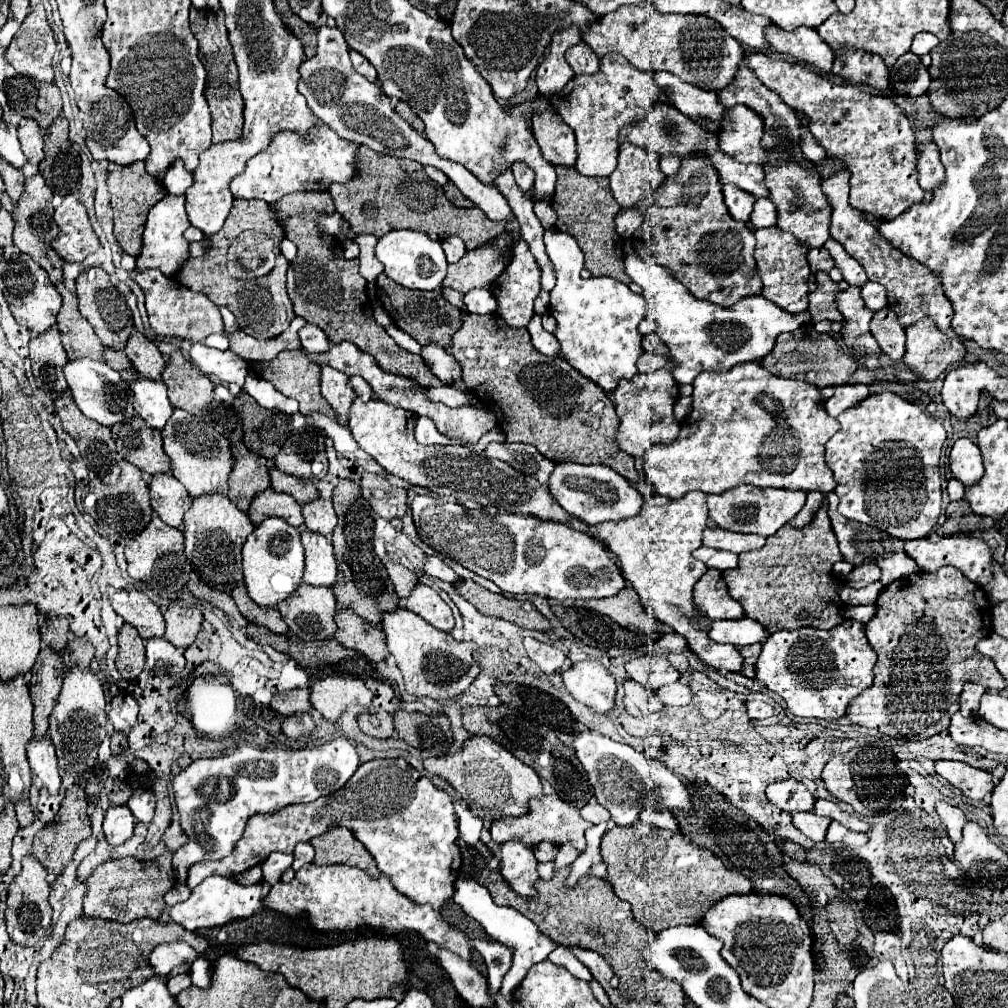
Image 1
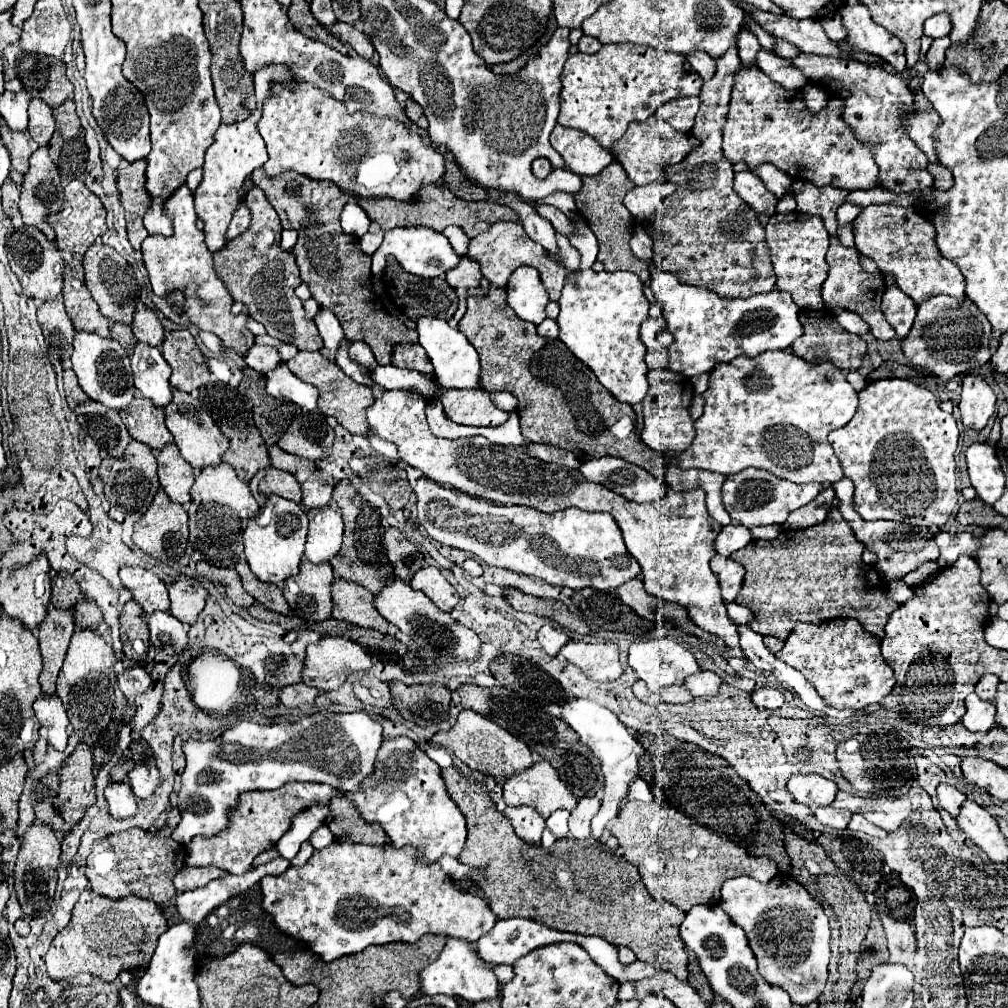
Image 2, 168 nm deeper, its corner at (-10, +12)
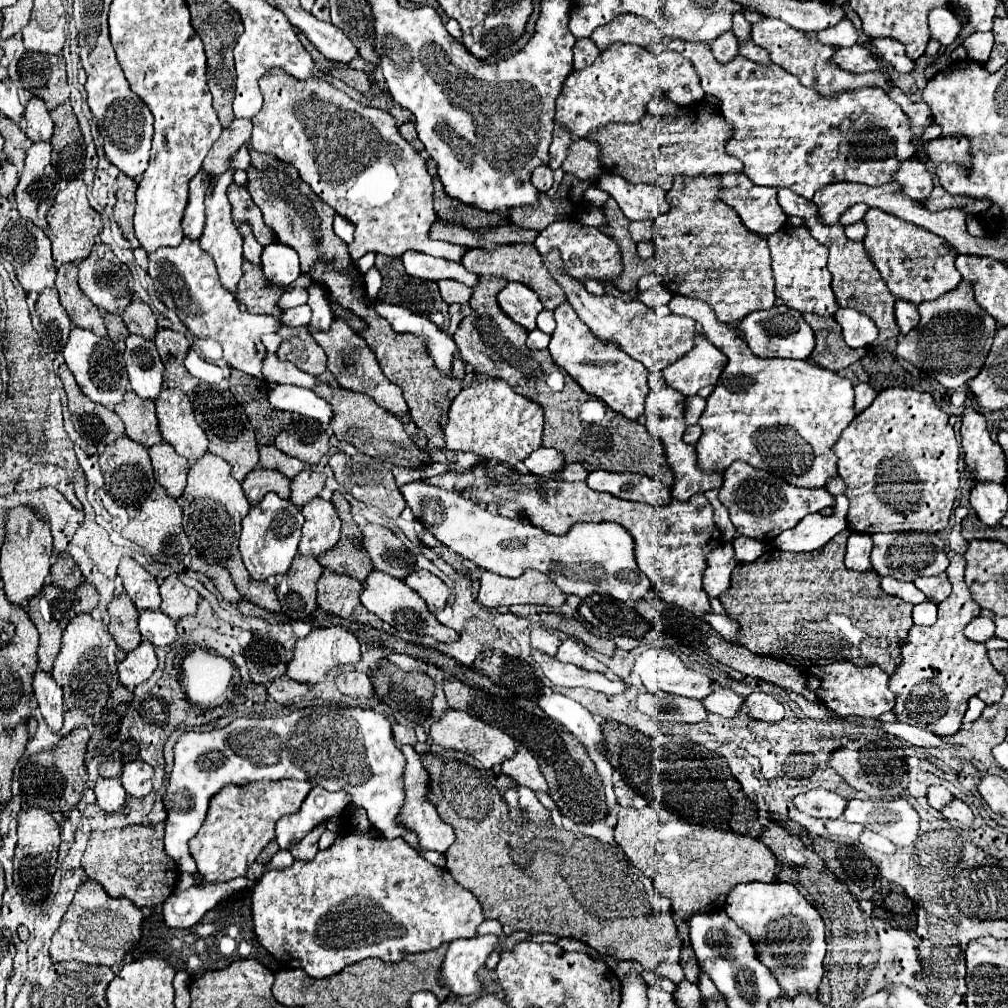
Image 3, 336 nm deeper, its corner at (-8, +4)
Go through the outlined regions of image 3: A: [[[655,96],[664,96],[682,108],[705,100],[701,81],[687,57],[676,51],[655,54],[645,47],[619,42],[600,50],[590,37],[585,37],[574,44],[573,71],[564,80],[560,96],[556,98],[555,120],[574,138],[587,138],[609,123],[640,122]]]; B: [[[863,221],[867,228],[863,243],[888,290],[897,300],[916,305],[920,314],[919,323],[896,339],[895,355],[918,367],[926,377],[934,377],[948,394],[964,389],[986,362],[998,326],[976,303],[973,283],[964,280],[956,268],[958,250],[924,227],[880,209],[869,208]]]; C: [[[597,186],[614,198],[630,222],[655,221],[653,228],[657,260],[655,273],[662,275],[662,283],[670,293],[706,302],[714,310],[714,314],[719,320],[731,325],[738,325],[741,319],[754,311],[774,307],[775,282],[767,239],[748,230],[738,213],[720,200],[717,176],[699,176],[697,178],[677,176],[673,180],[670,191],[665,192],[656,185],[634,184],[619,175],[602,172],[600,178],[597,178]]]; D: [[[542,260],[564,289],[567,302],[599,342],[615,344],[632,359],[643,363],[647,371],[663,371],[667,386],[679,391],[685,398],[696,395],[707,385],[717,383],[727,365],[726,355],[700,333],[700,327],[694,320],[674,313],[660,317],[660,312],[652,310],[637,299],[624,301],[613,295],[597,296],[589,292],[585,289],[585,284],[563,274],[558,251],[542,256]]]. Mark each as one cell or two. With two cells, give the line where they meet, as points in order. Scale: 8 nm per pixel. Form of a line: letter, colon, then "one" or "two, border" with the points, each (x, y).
A: two, border (601, 50), (590, 64), (584, 68), (573, 70)
B: two, border (962, 278), (950, 290), (932, 300), (920, 302), (916, 305)
C: two, border (667, 192), (665, 197), (669, 209), (655, 221)
D: two, border (699, 332), (689, 351), (676, 362), (670, 364), (663, 372)

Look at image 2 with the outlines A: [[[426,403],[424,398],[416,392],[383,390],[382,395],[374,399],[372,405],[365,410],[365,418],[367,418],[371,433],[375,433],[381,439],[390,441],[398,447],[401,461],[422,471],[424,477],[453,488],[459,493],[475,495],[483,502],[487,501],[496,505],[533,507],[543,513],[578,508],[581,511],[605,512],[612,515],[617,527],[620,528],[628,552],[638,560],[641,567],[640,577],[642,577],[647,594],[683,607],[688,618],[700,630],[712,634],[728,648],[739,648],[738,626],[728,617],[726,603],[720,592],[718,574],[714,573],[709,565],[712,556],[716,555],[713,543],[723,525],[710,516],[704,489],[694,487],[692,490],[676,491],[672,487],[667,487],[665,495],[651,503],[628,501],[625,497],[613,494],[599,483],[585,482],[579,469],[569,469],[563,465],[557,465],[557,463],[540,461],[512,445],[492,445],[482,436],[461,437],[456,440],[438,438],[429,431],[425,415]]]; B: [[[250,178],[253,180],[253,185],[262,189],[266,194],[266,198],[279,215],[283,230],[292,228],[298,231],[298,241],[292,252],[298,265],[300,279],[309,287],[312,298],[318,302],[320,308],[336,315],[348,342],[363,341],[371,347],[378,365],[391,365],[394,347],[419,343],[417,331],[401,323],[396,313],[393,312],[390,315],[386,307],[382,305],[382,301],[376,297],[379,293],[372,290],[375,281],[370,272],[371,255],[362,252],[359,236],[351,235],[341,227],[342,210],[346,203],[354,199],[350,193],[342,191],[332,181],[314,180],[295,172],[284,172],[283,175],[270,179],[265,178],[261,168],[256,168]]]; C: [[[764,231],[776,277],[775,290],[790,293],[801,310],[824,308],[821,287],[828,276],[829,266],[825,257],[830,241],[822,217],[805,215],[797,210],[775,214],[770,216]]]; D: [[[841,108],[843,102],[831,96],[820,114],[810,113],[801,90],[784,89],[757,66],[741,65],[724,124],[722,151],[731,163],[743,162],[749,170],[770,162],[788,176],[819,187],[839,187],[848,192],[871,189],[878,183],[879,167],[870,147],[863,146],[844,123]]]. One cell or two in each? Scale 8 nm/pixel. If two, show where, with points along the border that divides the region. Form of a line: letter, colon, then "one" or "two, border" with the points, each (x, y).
A: one
B: one
C: one
D: one

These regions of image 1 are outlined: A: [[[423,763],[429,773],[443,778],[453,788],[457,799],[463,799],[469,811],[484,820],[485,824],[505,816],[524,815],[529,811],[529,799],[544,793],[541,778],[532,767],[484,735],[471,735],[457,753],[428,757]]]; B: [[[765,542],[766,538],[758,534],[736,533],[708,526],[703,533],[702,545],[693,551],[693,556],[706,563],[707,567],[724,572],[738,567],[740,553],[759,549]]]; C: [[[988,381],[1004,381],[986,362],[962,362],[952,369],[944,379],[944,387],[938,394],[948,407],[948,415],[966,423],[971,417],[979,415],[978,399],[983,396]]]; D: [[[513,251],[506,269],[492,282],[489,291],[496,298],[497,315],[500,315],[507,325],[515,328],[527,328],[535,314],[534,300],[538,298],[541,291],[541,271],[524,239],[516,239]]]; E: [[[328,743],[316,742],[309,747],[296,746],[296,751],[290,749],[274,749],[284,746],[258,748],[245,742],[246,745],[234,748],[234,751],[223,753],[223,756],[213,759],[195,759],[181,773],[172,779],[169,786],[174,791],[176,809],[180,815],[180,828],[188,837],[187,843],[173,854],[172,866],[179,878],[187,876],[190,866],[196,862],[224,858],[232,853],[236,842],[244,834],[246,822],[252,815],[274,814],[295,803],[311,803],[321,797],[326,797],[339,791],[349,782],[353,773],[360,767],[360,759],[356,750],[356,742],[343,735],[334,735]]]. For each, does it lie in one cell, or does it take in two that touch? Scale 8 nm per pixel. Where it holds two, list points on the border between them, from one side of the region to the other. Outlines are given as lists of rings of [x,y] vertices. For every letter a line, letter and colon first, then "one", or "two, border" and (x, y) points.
A: one
B: two, border (702, 544), (731, 550), (738, 554)
C: one
D: one
E: one

